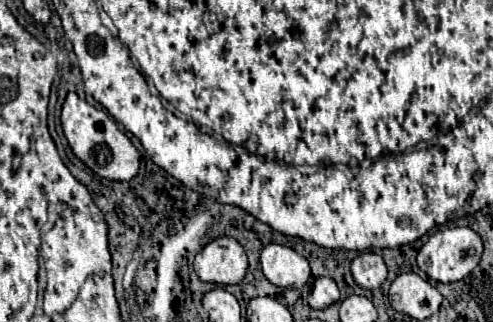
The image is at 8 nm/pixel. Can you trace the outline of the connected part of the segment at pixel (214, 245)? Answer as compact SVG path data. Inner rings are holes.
M216 238L194 258L194 272L202 282L228 286L242 282L248 258L234 238Z

